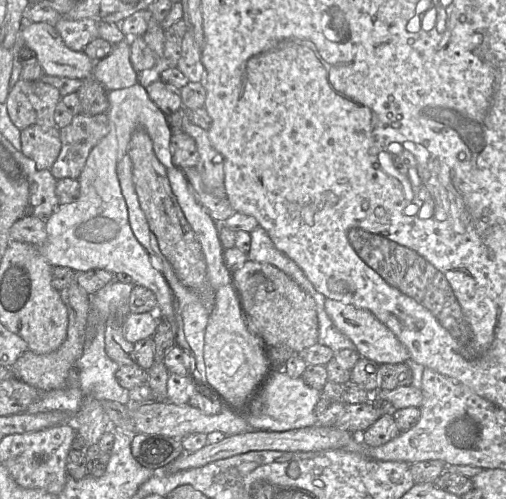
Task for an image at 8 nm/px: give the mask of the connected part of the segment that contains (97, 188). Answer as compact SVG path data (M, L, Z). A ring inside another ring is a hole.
M110 122L109 124L109 133L91 150L85 166L77 178L80 184L78 199L68 205L59 205L57 210L45 221L47 240L38 248L52 267L68 267L75 272L102 269L113 274L128 274L133 279L133 283L146 287L155 294L158 302L157 316L166 318L175 326L173 292L153 257L136 239L129 223L128 208L117 175L117 165L123 154L120 156L118 153L118 137L116 137Z

